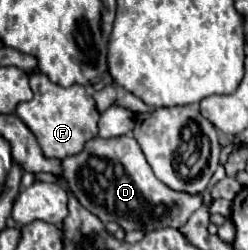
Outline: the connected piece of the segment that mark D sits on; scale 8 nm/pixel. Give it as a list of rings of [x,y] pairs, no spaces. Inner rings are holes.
[[[132,135],[112,139],[94,137],[84,145],[82,153],[64,157],[62,169],[66,179],[76,181],[76,185],[68,185],[68,189],[74,191],[78,201],[88,211],[92,211],[104,223],[116,221],[126,231],[154,231],[162,227],[180,229],[202,203],[202,195],[178,193],[162,185],[154,177],[142,149]]]

